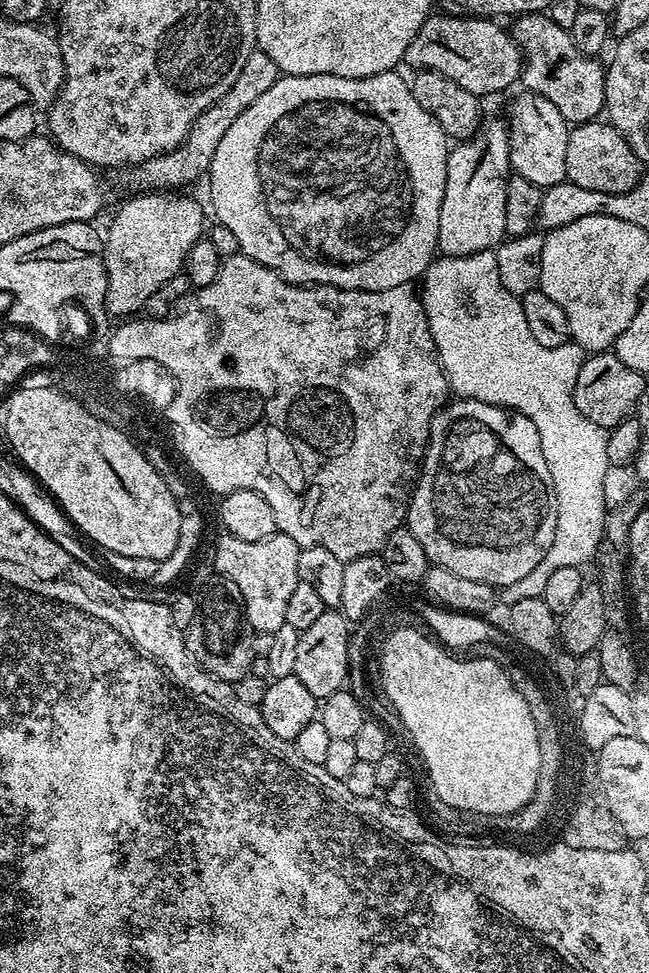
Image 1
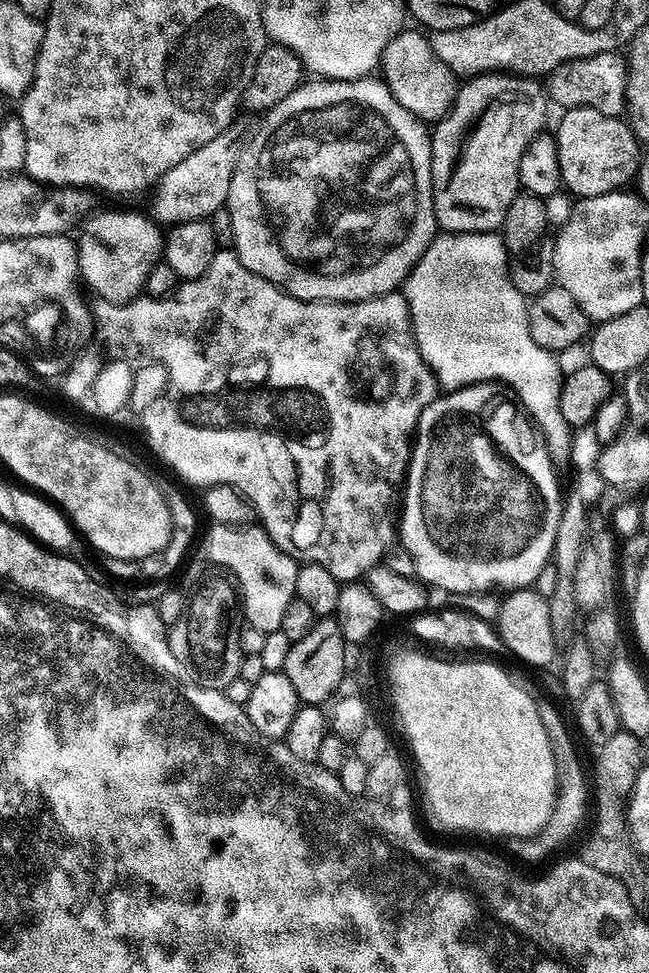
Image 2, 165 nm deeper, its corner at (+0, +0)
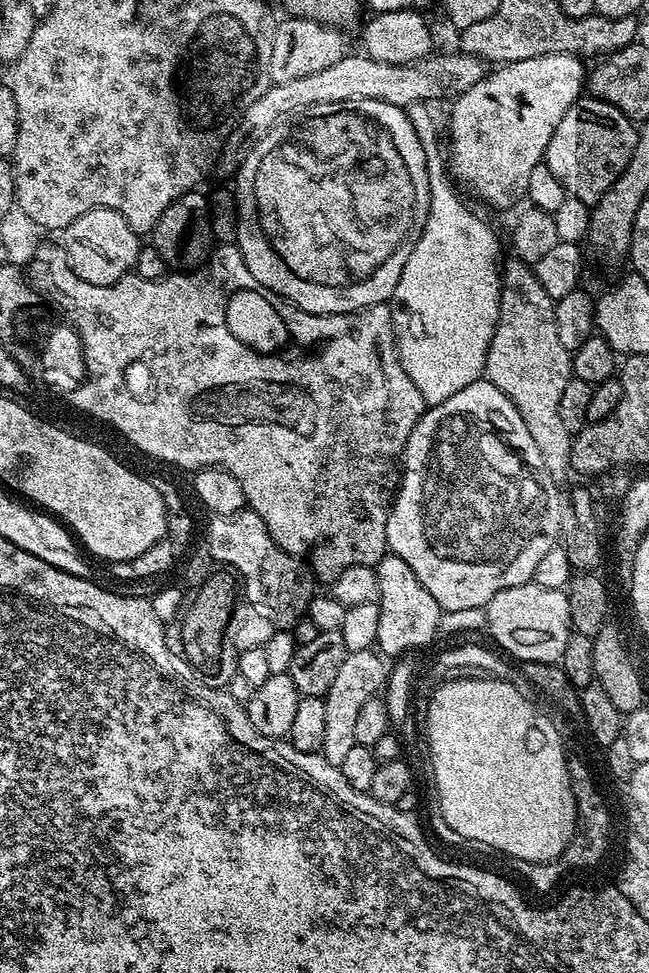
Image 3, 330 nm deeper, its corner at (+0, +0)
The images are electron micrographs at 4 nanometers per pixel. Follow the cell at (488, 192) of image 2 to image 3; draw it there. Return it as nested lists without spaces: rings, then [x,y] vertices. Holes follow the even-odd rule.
[[[546,54],[538,58],[526,58],[489,71],[482,82],[470,86],[452,103],[452,157],[446,160],[450,176],[457,185],[469,188],[480,200],[492,208],[508,208],[525,199],[530,173],[544,159],[544,151],[558,130],[558,122],[566,110],[581,99],[586,88],[586,64],[578,56],[570,54]]]

